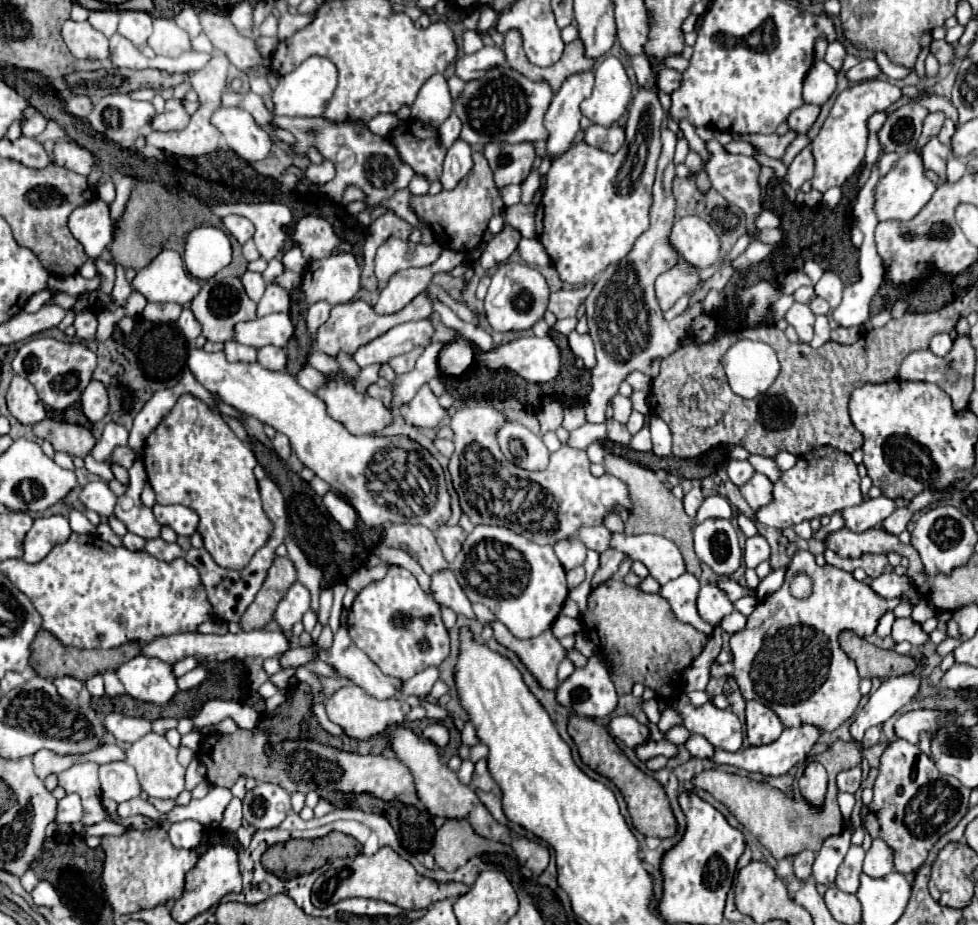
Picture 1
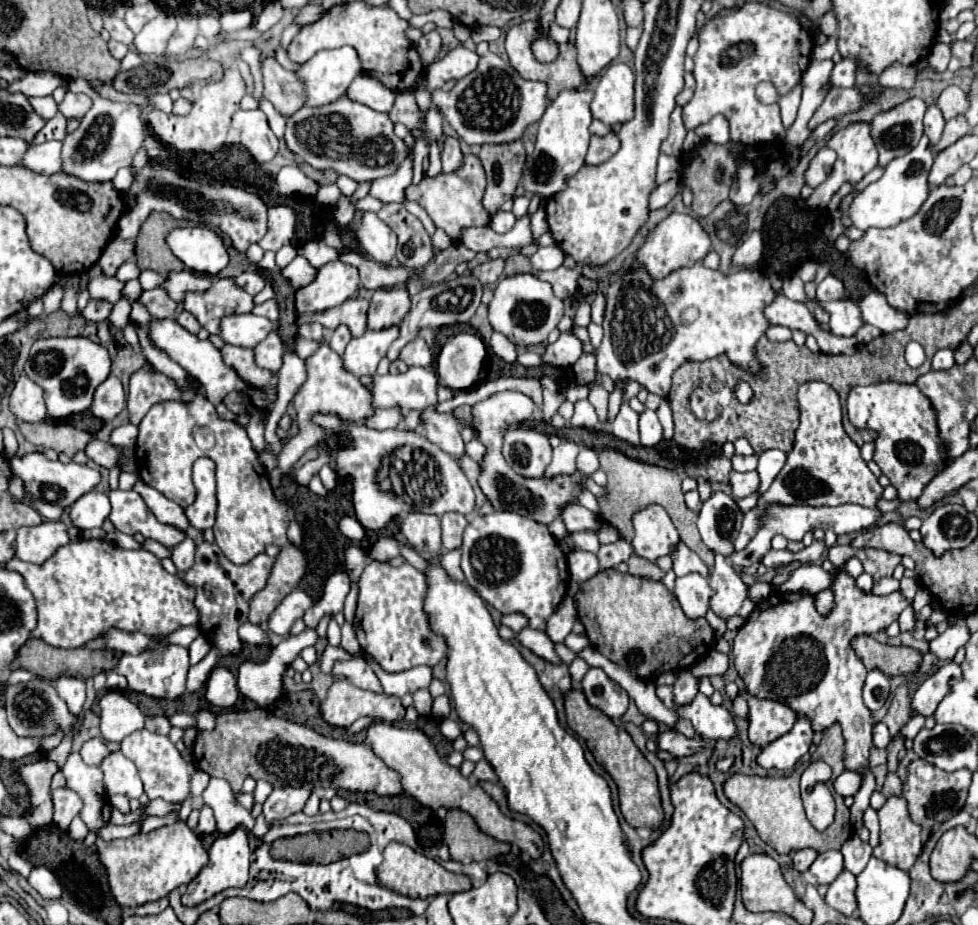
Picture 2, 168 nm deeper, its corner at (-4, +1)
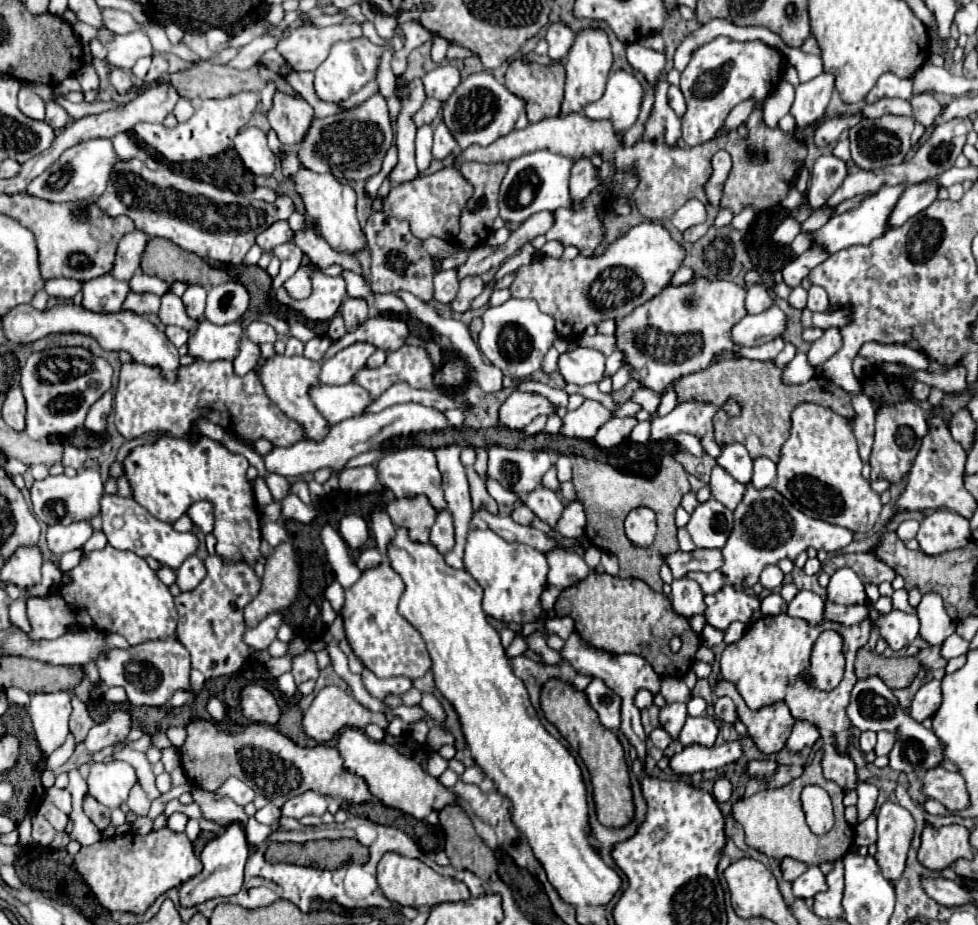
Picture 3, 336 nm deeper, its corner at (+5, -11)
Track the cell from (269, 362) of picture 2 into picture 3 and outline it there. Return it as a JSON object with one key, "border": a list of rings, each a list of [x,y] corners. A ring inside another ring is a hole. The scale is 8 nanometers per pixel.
{"border":[[[244,337],[242,343],[240,343],[240,353],[238,353],[238,357],[232,361],[236,375],[246,375],[246,373],[254,371],[254,369],[260,365],[260,359],[262,359],[260,347],[258,347],[256,343],[252,343],[250,339]]]}

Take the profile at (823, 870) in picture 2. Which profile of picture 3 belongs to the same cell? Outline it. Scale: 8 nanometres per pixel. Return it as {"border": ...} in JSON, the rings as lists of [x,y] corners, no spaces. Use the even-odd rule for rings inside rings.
{"border":[[[808,867],[808,871],[792,883],[792,893],[794,897],[800,899],[810,899],[824,889],[826,889],[826,875],[820,871],[820,867]]]}

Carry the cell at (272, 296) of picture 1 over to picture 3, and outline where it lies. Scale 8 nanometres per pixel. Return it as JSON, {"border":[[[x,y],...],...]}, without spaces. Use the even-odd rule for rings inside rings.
{"border":[[[252,319],[252,323],[248,323],[246,335],[254,343],[274,343],[276,341],[274,327],[270,327],[268,323],[262,323],[258,319]]]}

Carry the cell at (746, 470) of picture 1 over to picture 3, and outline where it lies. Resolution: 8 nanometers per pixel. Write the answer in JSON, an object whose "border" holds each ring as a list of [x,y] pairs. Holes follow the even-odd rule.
{"border":[[[740,443],[724,445],[722,455],[718,459],[718,465],[722,469],[726,469],[742,485],[748,485],[752,479],[752,459],[750,459],[746,447]]]}

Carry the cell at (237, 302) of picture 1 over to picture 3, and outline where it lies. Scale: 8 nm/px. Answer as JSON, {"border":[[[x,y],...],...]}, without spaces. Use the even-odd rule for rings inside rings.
{"border":[[[164,293],[162,295],[162,307],[160,307],[158,317],[162,319],[164,325],[178,325],[178,327],[184,327],[188,333],[194,333],[198,329],[200,321],[202,321],[202,317],[192,319],[186,313],[180,297],[176,297],[174,293]]]}

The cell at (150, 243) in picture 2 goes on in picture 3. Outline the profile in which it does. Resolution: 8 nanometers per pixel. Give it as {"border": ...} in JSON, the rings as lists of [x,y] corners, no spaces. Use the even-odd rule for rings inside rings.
{"border":[[[152,237],[142,253],[140,269],[146,275],[160,277],[166,283],[198,283],[202,287],[214,287],[230,281],[226,271],[210,267],[202,257],[186,251],[170,239]]]}

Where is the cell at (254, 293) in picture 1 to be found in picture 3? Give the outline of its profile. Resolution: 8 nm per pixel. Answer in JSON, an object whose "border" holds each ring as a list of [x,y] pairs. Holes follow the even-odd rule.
{"border":[[[228,281],[218,287],[210,287],[206,301],[206,319],[216,325],[238,321],[250,305],[250,295],[242,283]]]}

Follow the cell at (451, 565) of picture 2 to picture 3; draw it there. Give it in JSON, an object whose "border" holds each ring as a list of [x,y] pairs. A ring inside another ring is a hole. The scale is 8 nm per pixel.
{"border":[[[458,445],[440,447],[434,453],[436,453],[438,469],[442,473],[446,503],[454,517],[454,527],[456,527],[456,545],[448,555],[444,555],[444,559],[450,567],[462,569],[464,567],[462,555],[464,555],[468,523],[470,523],[470,517],[474,511],[472,503],[470,503],[470,493],[468,493],[466,471],[464,471],[464,465],[460,463],[460,447]]]}

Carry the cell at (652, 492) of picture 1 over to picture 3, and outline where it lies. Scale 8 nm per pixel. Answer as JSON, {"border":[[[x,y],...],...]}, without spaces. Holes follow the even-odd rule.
{"border":[[[679,450],[674,457],[663,457],[658,473],[652,478],[645,478],[629,473],[622,473],[618,468],[606,463],[598,463],[594,459],[576,457],[574,459],[574,487],[578,491],[578,499],[584,501],[586,509],[586,537],[592,545],[596,545],[600,551],[614,553],[620,561],[620,575],[622,579],[640,579],[644,581],[652,591],[662,591],[662,581],[658,577],[660,569],[660,553],[672,553],[678,551],[678,539],[676,539],[676,525],[674,525],[674,513],[680,503],[680,497],[690,491],[688,475],[695,475],[698,471],[702,457],[696,457],[685,450]],[[636,507],[650,507],[656,513],[658,521],[658,533],[656,533],[656,551],[640,551],[636,547],[628,545],[628,539],[624,537],[624,519],[626,513],[630,513]]]}

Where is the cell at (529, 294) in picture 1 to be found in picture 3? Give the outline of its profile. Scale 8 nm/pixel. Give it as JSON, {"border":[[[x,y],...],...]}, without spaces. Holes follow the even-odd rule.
{"border":[[[512,297],[498,307],[486,309],[482,319],[484,319],[484,327],[478,335],[478,349],[490,359],[492,365],[496,365],[504,375],[516,381],[540,369],[542,357],[558,337],[554,319],[550,315],[544,315],[534,299]]]}

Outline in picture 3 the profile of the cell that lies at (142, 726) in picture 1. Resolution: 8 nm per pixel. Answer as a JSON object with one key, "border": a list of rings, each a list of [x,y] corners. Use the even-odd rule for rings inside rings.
{"border":[[[112,711],[102,723],[94,725],[88,731],[88,735],[84,739],[84,745],[90,753],[98,753],[104,747],[110,747],[110,745],[126,739],[130,729],[132,729],[130,715],[124,713],[124,711]]]}

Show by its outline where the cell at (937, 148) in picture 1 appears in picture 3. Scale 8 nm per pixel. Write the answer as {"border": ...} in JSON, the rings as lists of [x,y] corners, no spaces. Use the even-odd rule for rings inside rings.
{"border":[[[920,93],[920,95],[912,95],[910,99],[910,105],[912,105],[912,111],[914,111],[914,121],[924,125],[926,129],[932,129],[940,111],[942,111],[942,105],[930,95],[930,93]]]}

